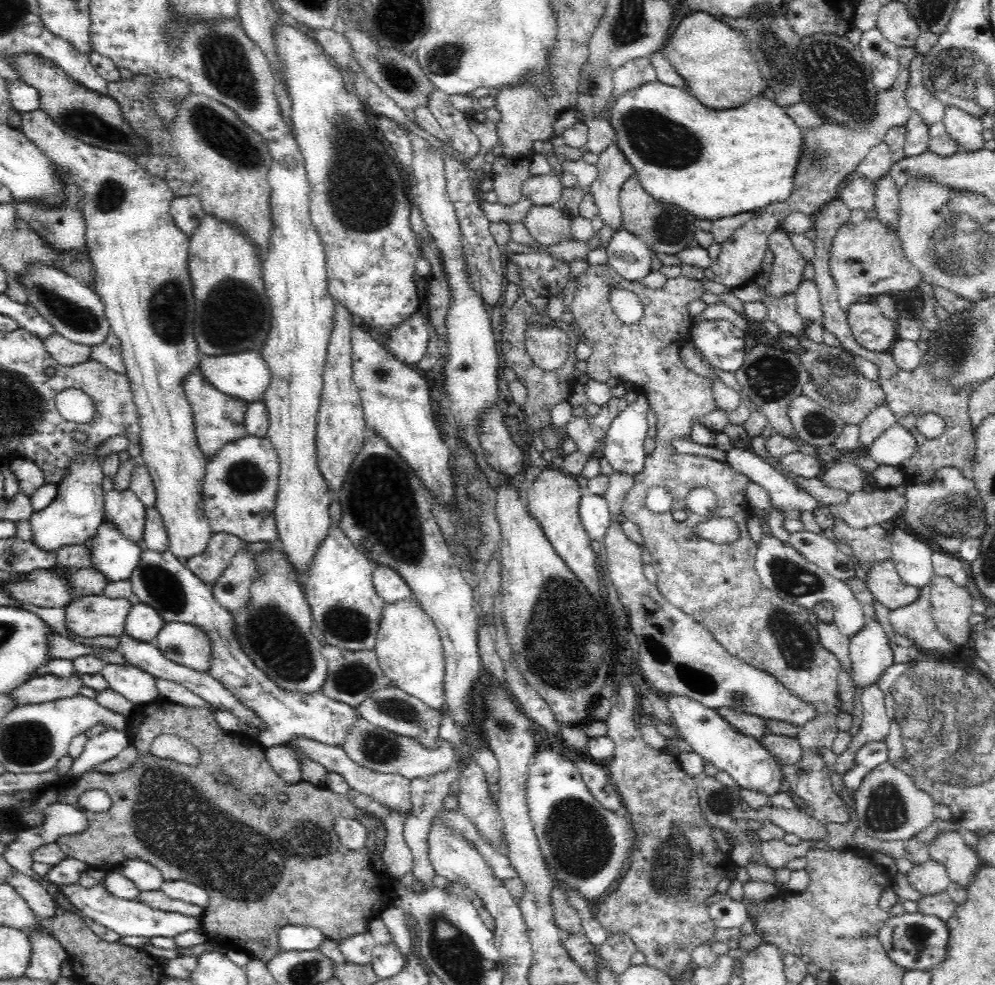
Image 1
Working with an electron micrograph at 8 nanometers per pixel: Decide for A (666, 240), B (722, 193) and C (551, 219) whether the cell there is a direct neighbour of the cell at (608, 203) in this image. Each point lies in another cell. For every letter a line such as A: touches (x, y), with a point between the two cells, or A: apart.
A: touches (618, 196)
B: touches (624, 156)
C: apart

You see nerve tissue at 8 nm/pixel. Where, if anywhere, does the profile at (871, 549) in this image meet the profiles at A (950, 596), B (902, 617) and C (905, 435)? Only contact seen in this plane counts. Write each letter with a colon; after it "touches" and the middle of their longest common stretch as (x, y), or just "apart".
A: apart
B: apart
C: apart

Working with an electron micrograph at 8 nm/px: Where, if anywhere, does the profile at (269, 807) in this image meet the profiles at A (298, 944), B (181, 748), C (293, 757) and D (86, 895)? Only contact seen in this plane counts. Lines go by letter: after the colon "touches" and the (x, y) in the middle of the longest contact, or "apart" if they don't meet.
A: touches (297, 925)
B: touches (173, 759)
C: touches (277, 773)
D: touches (99, 868)

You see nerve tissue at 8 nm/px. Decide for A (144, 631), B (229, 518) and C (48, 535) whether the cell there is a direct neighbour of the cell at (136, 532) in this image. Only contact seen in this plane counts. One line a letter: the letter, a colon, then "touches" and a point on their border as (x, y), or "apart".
A: apart
B: apart
C: touches (103, 504)

